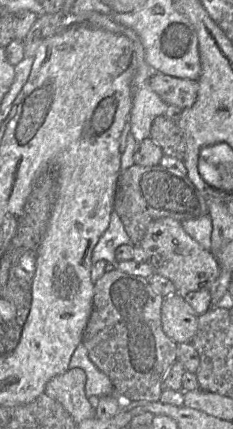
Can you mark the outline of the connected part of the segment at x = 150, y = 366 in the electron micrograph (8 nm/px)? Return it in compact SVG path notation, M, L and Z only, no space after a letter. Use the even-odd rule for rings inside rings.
M114 269L94 283L93 307L85 327L82 342L90 360L111 380L115 395L124 401L157 402L164 390L163 381L177 360L177 343L163 331L161 308L164 297L156 292L148 278Z

